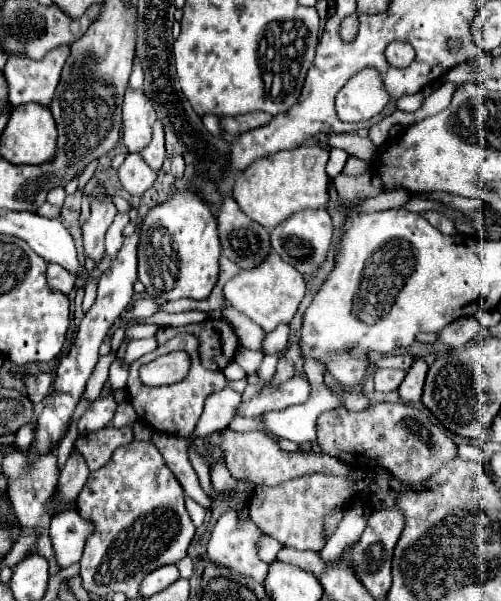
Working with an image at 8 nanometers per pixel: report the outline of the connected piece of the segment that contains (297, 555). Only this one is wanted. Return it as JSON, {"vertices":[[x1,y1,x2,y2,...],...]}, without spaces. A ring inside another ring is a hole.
{"vertices":[[283,546,283,548,279,550,279,554,277,554,277,560,279,560,279,562,293,564,293,566,297,566,297,568,303,568,303,570,307,570,307,572,313,572,315,576,319,576,319,574,325,570,325,566,329,566,329,564,321,562,321,558,319,558,317,552,291,550,291,546,289,546,289,548]]}

